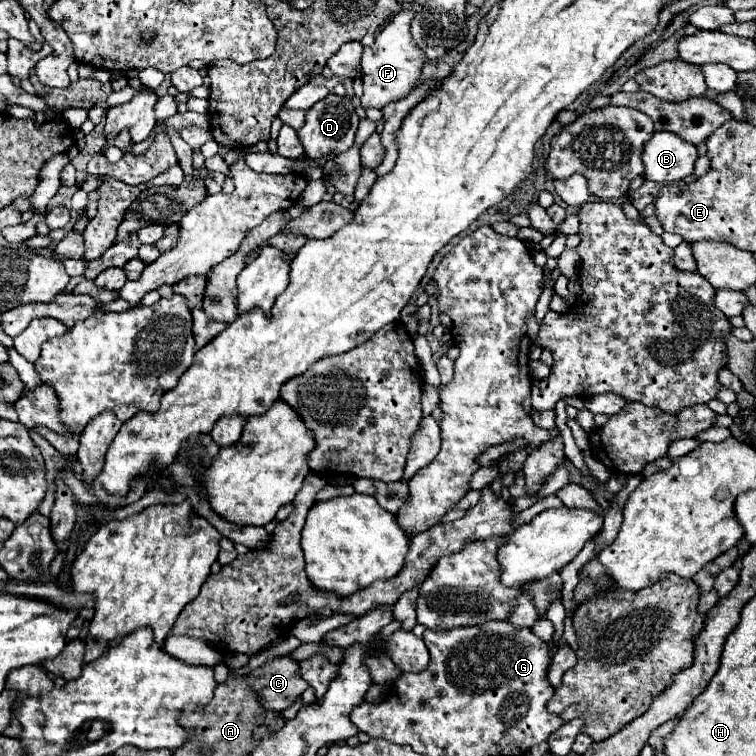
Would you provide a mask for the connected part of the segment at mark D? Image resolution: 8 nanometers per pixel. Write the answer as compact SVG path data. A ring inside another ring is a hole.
M329 94L307 110L305 124L301 126L301 130L297 134L299 134L299 140L305 148L305 154L309 158L317 160L317 158L323 158L331 152L339 154L339 152L349 150L349 146L353 146L353 142L355 142L357 124L359 124L359 116L351 104L351 98L349 96L341 98L337 94Z

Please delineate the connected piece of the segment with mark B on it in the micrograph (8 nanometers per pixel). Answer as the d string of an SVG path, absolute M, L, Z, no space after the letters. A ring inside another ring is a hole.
M655 132L643 150L645 178L655 182L683 180L693 174L697 158L697 146L691 142L677 138L677 134Z

